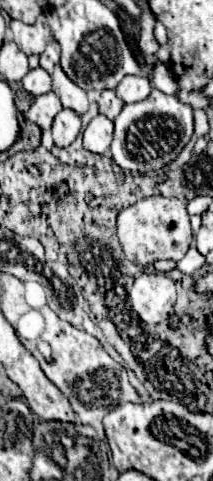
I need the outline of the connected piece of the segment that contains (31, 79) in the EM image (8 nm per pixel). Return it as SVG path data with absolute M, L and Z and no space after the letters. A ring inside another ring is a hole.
M43 68L29 70L29 74L23 78L21 84L33 96L41 96L41 94L47 94L53 90L53 80L47 72L43 72Z

